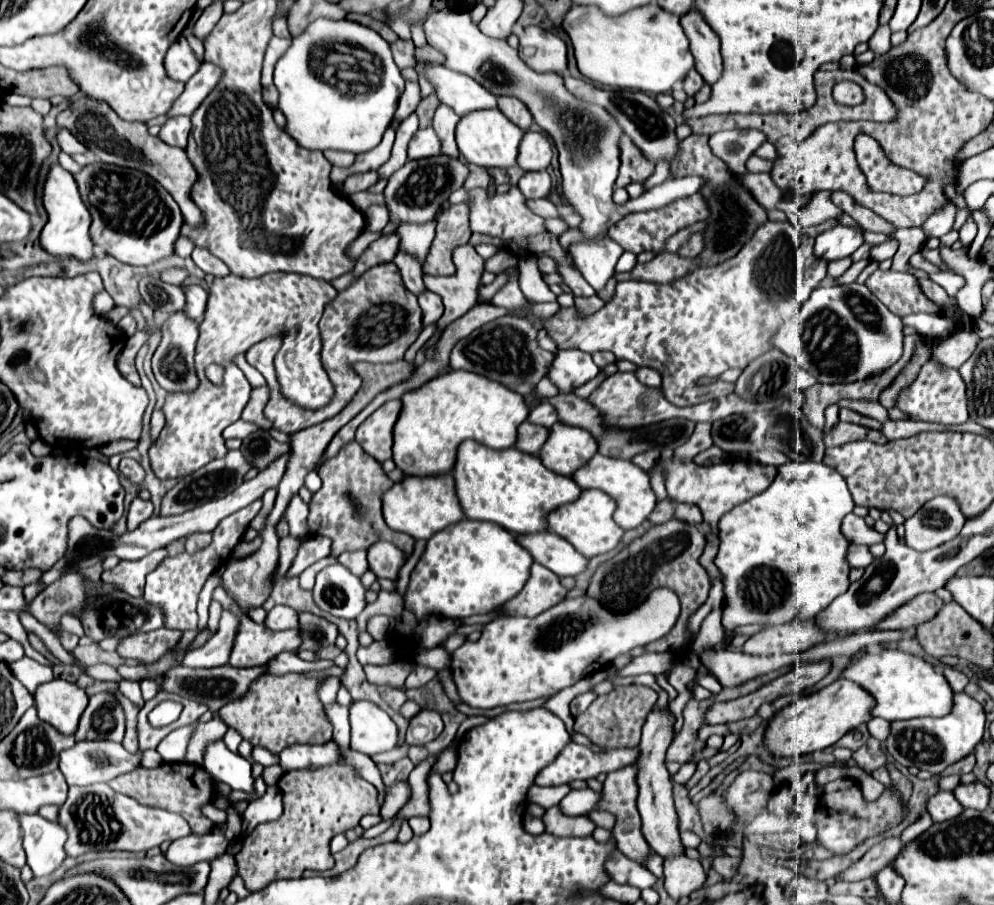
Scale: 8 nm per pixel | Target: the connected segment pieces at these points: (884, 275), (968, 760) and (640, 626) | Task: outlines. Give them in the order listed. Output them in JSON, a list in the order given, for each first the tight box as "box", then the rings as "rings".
[{"box":[865,270,941,316],"rings":[[[875,270],[865,280],[865,284],[897,316],[907,316],[915,312],[941,314],[939,306],[923,296],[917,278],[909,272]]]},{"box":[943,754,975,776],"rings":[[[971,754],[971,756],[965,756],[963,760],[951,764],[951,766],[943,772],[943,776],[947,776],[947,774],[967,774],[967,772],[973,770],[973,766],[975,766],[975,756]]]},{"box":[451,588,679,710],"rings":[[[657,588],[629,614],[613,614],[589,596],[561,600],[535,618],[499,618],[485,626],[477,642],[465,642],[453,652],[451,674],[465,704],[479,710],[549,698],[581,678],[607,668],[631,648],[663,638],[677,622],[679,598],[669,588]]]}]

